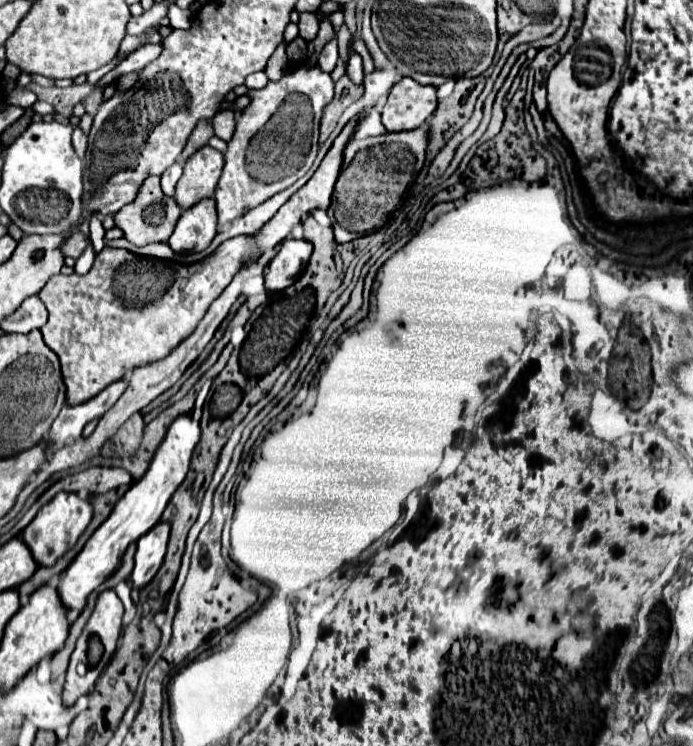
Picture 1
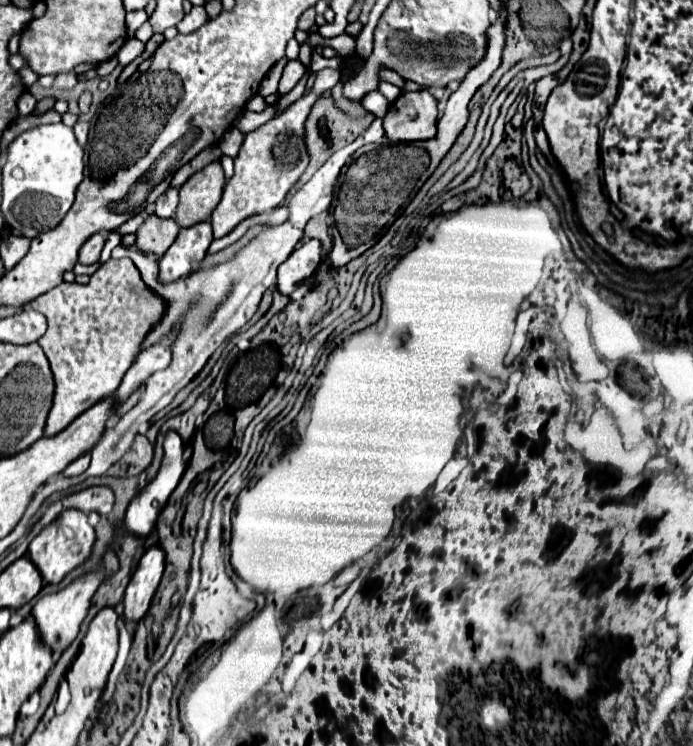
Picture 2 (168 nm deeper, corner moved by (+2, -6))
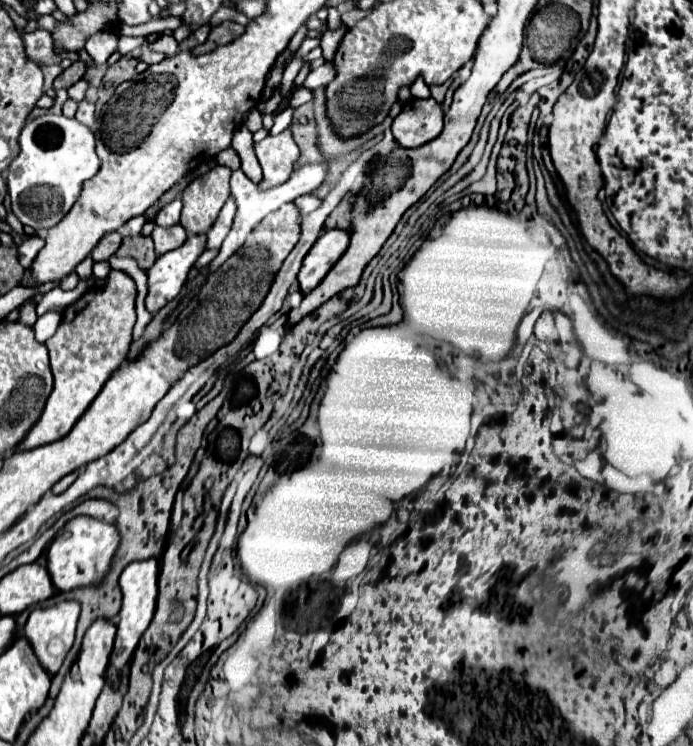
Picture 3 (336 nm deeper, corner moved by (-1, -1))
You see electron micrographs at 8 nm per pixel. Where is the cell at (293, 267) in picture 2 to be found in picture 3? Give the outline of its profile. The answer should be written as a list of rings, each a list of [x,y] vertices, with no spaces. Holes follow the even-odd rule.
[[[325,230],[319,242],[315,242],[315,246],[311,248],[311,254],[307,254],[307,258],[303,260],[303,270],[299,272],[299,284],[303,292],[313,290],[327,276],[327,272],[349,248],[349,240],[351,232],[347,230]]]

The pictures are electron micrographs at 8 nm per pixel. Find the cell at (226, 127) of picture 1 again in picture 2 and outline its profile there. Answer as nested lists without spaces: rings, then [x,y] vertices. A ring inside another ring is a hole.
[[[230,127],[230,129],[222,135],[222,139],[220,139],[218,145],[220,145],[220,149],[222,149],[224,155],[228,155],[228,157],[236,157],[236,151],[240,149],[242,139],[244,139],[244,135],[242,135],[236,127]]]

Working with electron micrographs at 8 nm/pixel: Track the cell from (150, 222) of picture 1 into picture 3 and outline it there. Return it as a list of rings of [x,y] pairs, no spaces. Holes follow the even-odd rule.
[[[155,226],[151,238],[155,242],[155,252],[165,254],[169,250],[183,246],[187,240],[187,232],[183,226],[171,226],[171,230],[163,230],[161,226]]]

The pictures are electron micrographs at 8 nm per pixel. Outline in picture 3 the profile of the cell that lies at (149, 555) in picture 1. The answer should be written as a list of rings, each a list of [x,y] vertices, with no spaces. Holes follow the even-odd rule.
[[[143,560],[143,562],[131,562],[123,574],[121,574],[121,592],[123,592],[123,606],[117,618],[117,636],[115,636],[115,646],[111,652],[111,662],[107,668],[107,678],[113,686],[119,686],[119,676],[121,670],[129,664],[137,642],[141,638],[141,634],[147,630],[153,612],[155,612],[155,600],[157,600],[157,576],[159,576],[159,564],[157,560]]]

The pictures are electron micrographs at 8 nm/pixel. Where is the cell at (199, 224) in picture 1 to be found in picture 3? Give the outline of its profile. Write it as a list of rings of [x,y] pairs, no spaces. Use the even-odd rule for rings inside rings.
[[[191,234],[187,242],[179,250],[171,250],[155,260],[155,264],[147,270],[147,286],[149,294],[145,298],[147,310],[155,316],[165,304],[179,296],[183,284],[187,282],[187,274],[193,262],[205,250],[205,236]]]

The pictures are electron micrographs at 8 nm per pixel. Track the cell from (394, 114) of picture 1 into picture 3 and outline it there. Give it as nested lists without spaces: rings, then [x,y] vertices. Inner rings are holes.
[[[409,100],[403,106],[403,112],[393,120],[393,136],[403,148],[417,148],[433,138],[437,138],[443,130],[443,110],[433,100]]]

